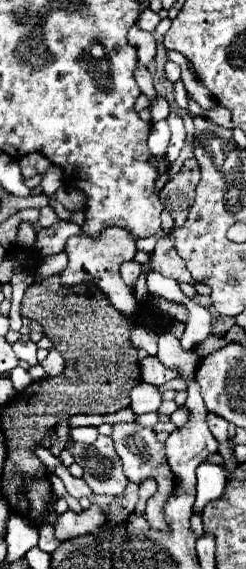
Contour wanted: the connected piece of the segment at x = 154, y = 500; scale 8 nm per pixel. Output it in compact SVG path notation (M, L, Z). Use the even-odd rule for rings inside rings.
M116 423L114 431L112 431L112 439L114 439L114 447L116 453L120 455L122 463L124 463L124 475L136 483L142 485L146 479L154 479L158 489L156 493L146 501L146 509L144 509L144 517L148 521L148 525L152 529L158 531L168 531L168 523L164 519L164 505L166 501L172 497L172 493L176 491L176 477L174 473L168 469L168 461L166 461L166 447L164 443L160 443L156 439L156 433L150 427L140 427L138 423Z

